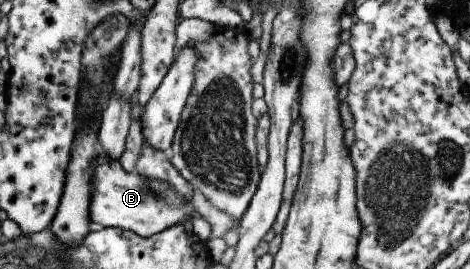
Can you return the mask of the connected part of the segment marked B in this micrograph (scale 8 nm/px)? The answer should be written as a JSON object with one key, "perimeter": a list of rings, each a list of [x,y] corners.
{"perimeter":[[[116,160],[95,167],[88,217],[93,227],[128,230],[142,238],[151,237],[168,227],[172,227],[172,225],[176,225],[176,223],[184,224],[186,219],[190,219],[192,233],[198,236],[202,242],[207,242],[211,232],[208,221],[202,219],[191,207],[191,204],[184,200],[182,195],[179,195],[165,180],[146,178],[135,171],[126,173]]]}

